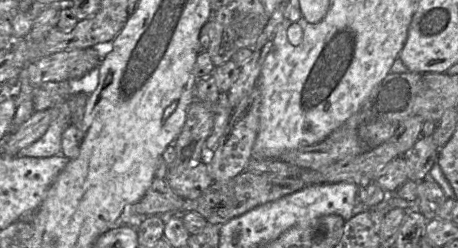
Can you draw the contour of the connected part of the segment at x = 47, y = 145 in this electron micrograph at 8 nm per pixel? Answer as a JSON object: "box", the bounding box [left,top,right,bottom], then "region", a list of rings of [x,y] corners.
{"box":[17,115,70,158],"region":[[[59,115],[51,122],[44,135],[31,145],[21,149],[17,156],[44,158],[59,155],[61,153],[61,135],[70,123],[69,117]]]}

